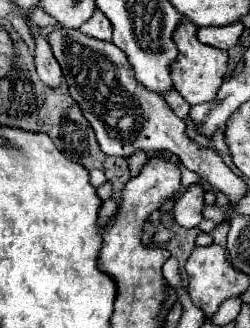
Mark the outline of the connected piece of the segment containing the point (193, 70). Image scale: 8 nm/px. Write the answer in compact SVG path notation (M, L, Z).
M183 20L175 34L173 34L173 40L179 48L179 58L177 58L177 64L173 66L173 86L175 90L191 104L203 104L203 102L211 102L215 100L221 84L223 84L223 76L227 72L227 52L223 50L217 50L213 46L207 46L207 44L201 44L195 36L197 28L193 26L193 22L189 20Z

